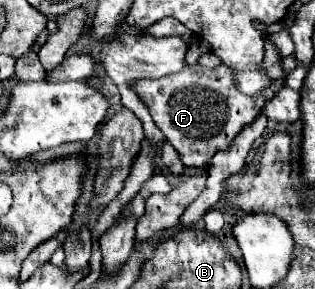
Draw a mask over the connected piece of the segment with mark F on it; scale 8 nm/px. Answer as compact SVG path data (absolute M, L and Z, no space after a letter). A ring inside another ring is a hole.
M266 41L266 61L262 69L270 75L272 83L268 89L252 95L240 93L234 85L234 71L226 65L216 69L208 69L196 65L196 81L138 81L134 89L138 91L140 99L150 109L150 115L164 137L174 145L180 153L180 159L186 167L202 169L208 167L210 159L216 151L224 151L230 147L232 139L252 123L264 109L264 105L280 91L282 87L282 67L280 55L276 47Z

